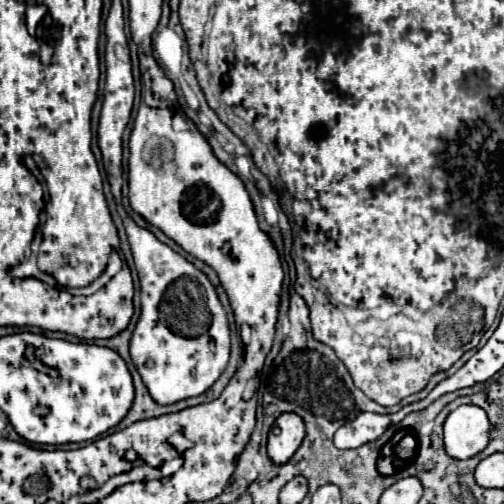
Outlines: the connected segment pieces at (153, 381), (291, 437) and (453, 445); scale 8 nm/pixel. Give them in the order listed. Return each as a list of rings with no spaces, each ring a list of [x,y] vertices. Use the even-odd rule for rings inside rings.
[[[117,204],[117,210],[119,216],[123,218],[129,246],[135,258],[135,268],[141,282],[141,316],[129,342],[131,358],[151,398],[157,404],[175,404],[189,396],[199,396],[215,384],[215,380],[221,376],[229,360],[229,324],[227,324],[226,311],[219,302],[213,284],[207,280],[207,276],[201,270],[197,270],[191,262],[187,262],[181,254],[171,250],[167,244],[159,242],[153,232],[149,232],[147,228],[139,228],[129,218],[129,214],[121,204]]]
[[[293,412],[281,414],[275,420],[275,424],[273,424],[271,432],[269,432],[269,442],[267,442],[269,458],[275,464],[289,462],[291,456],[301,446],[303,438],[305,438],[305,424],[303,424],[303,420],[297,414],[293,414]]]
[[[465,404],[455,408],[445,420],[445,450],[457,460],[479,454],[489,444],[489,420],[483,408]]]

